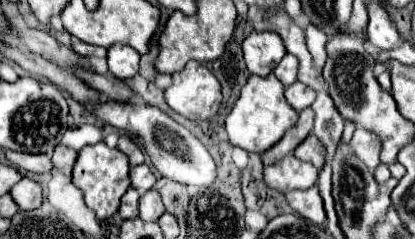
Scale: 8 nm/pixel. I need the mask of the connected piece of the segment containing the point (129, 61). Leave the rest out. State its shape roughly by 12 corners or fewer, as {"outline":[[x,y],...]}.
{"outline":[[124,44],[108,48],[108,70],[128,80],[140,54]]}

